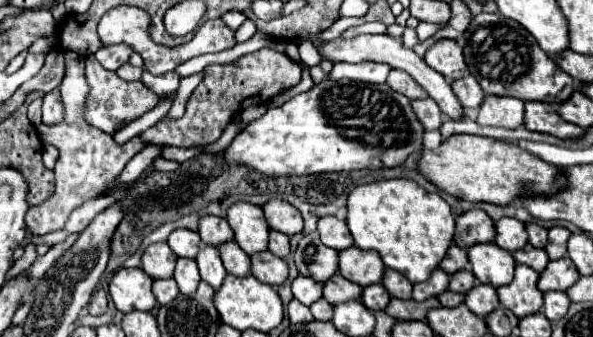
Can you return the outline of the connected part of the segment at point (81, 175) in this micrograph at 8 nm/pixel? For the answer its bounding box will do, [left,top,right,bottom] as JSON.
[26,52,146,236]

